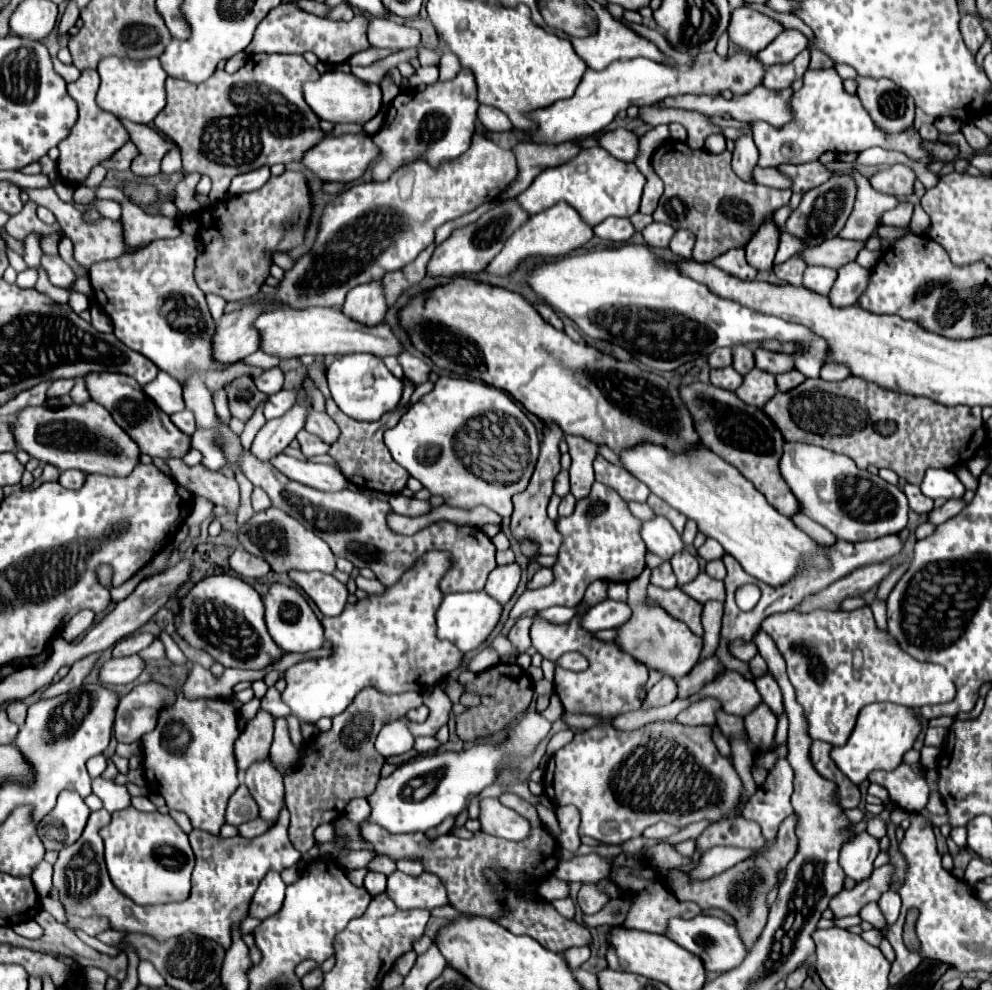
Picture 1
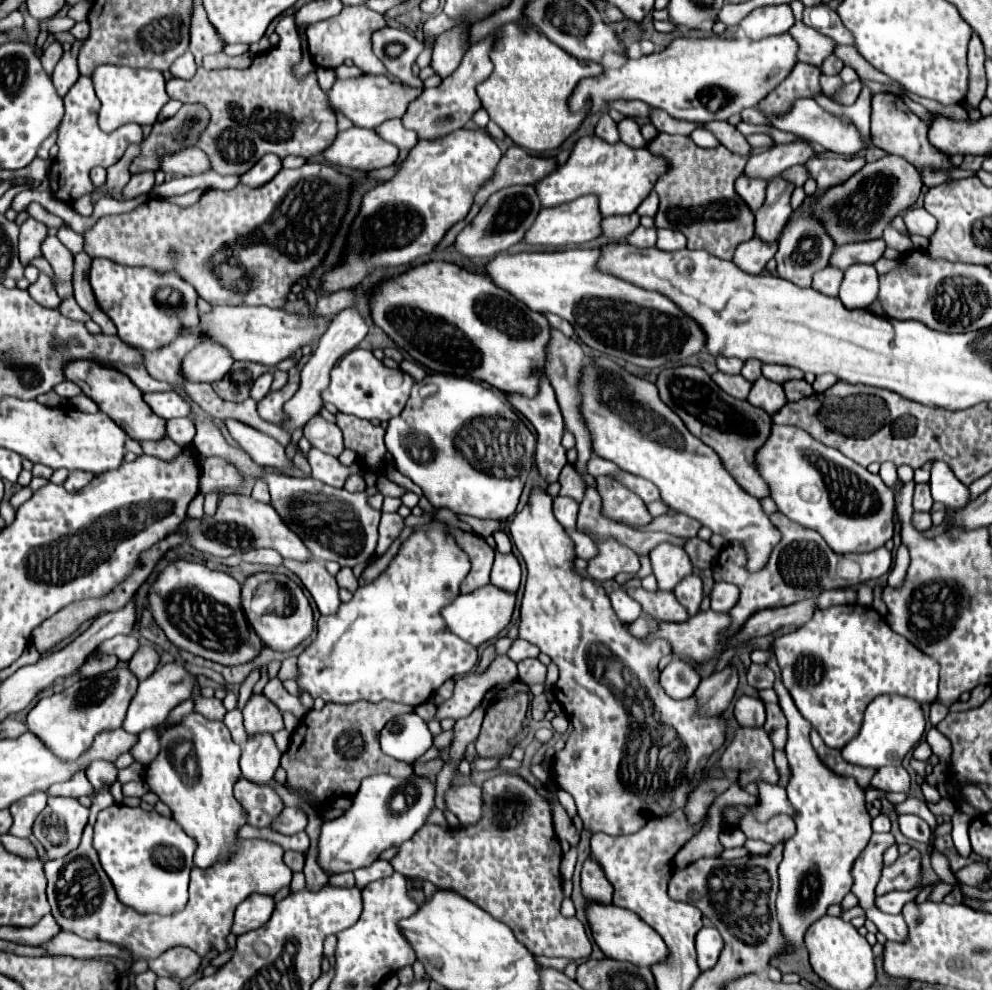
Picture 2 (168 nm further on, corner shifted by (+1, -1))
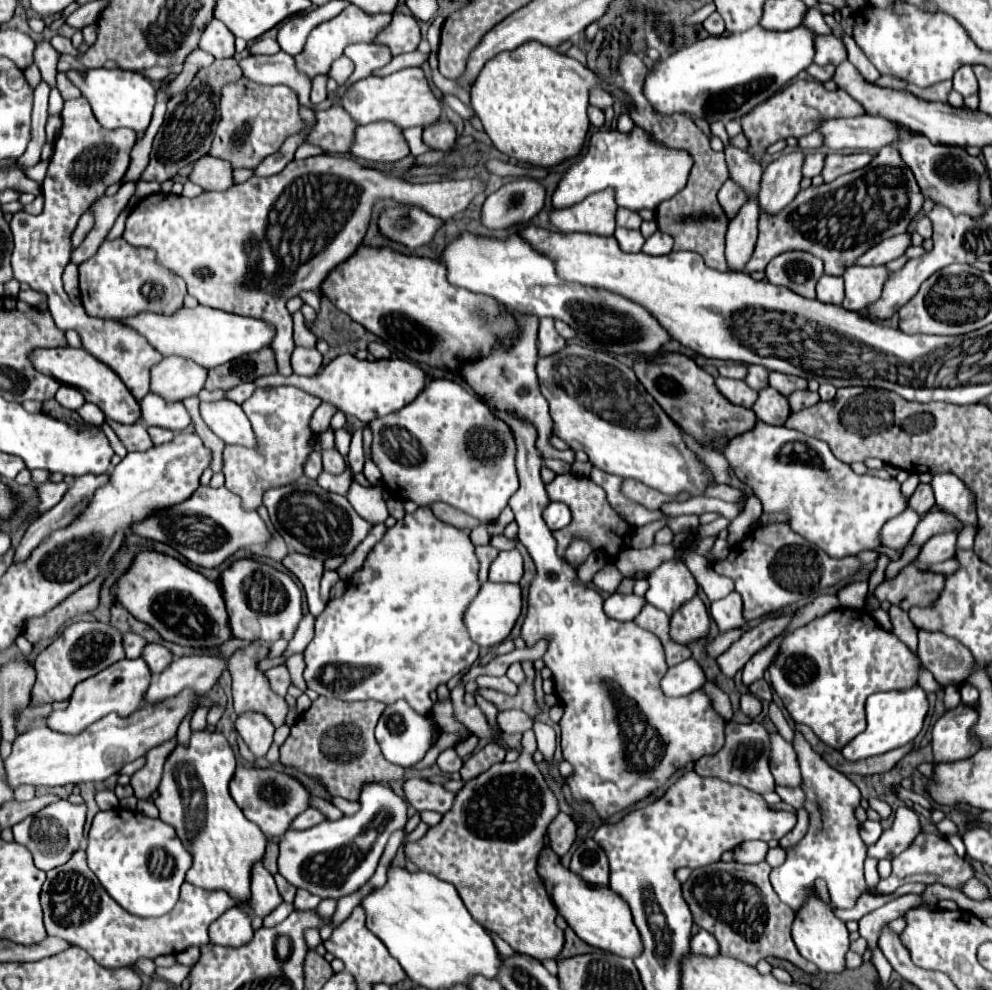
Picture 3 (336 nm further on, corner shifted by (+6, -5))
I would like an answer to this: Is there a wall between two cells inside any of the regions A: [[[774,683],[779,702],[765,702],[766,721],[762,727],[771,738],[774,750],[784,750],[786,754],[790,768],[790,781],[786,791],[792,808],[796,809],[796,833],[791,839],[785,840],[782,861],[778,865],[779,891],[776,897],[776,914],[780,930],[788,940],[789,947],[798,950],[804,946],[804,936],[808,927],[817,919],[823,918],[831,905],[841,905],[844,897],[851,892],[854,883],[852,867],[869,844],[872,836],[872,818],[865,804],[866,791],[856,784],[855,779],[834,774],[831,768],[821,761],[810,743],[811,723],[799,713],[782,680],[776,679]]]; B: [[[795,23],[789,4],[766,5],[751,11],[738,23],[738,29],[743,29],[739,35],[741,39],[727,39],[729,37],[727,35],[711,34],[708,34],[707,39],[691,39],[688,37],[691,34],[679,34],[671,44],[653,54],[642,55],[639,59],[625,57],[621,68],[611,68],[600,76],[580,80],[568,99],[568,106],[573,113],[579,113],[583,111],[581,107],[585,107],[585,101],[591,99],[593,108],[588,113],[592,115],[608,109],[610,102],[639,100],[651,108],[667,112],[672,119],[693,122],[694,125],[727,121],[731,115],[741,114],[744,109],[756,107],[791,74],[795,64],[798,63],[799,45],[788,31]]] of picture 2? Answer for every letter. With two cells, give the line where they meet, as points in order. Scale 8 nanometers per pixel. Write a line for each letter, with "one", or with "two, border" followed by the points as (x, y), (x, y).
A: two, border (778, 703), (787, 724), (787, 739), (784, 749)
B: two, border (788, 32), (758, 39), (741, 35)

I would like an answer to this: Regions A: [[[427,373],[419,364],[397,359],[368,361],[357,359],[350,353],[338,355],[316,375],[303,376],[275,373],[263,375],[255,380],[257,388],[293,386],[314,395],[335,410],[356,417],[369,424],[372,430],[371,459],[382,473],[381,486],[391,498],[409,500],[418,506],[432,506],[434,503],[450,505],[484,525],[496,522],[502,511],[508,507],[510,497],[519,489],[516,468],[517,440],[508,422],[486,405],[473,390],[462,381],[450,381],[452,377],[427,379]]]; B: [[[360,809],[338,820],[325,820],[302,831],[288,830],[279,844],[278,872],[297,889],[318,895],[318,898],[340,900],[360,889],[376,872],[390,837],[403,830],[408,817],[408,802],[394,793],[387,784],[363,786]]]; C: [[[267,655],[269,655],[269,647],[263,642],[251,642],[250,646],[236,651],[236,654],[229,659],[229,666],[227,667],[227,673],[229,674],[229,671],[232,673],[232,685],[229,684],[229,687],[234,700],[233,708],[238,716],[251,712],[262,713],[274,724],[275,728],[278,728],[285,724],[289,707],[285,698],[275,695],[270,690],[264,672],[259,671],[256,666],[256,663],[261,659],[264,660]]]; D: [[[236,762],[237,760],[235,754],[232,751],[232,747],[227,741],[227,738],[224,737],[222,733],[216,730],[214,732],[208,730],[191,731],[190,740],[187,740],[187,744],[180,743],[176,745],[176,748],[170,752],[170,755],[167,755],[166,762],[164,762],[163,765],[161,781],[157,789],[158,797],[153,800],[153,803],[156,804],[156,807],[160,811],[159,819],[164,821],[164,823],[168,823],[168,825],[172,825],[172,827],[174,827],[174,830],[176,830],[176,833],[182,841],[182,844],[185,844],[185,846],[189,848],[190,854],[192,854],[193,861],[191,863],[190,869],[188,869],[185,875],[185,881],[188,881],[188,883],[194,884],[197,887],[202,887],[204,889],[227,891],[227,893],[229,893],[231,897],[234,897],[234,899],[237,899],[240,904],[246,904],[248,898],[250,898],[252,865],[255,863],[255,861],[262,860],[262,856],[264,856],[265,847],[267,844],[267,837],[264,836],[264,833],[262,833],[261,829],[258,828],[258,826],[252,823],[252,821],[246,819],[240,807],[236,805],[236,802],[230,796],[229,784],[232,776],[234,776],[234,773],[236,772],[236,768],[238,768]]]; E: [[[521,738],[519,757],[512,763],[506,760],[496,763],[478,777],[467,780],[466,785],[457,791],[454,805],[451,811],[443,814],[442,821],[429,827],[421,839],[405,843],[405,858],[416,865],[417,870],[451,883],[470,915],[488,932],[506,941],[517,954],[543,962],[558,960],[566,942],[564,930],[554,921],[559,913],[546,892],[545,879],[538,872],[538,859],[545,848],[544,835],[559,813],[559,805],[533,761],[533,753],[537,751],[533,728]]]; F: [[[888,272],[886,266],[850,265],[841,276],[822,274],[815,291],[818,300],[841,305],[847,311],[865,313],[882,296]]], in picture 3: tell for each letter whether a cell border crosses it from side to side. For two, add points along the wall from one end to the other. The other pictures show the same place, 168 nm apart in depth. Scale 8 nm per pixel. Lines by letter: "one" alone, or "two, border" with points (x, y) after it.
A: two, border (428, 380), (418, 394), (404, 406), (389, 414), (374, 418), (369, 424)
B: one
C: one
D: one
E: one
F: two, border (841, 275), (844, 284), (844, 296), (841, 304)

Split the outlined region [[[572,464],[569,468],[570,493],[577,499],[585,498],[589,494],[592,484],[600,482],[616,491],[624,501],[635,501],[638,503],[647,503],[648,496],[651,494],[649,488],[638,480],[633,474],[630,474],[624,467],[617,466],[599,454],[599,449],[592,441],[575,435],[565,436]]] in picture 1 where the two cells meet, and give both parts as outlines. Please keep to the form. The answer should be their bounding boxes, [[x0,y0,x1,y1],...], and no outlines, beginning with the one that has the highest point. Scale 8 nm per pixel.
[[565,435,598,499],[593,453,651,503]]

